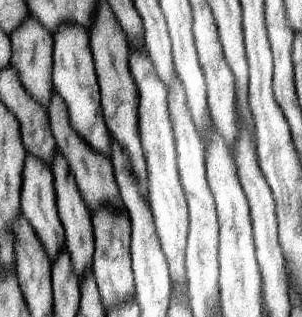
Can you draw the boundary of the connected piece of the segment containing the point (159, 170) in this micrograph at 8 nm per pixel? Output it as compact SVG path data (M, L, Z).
M137 35L128 40L128 65L137 89L138 135L147 171L147 200L155 219L174 291L177 287L186 288L187 282L184 254L188 237L188 206L177 170L176 148L166 103L166 84L157 74L144 37Z

